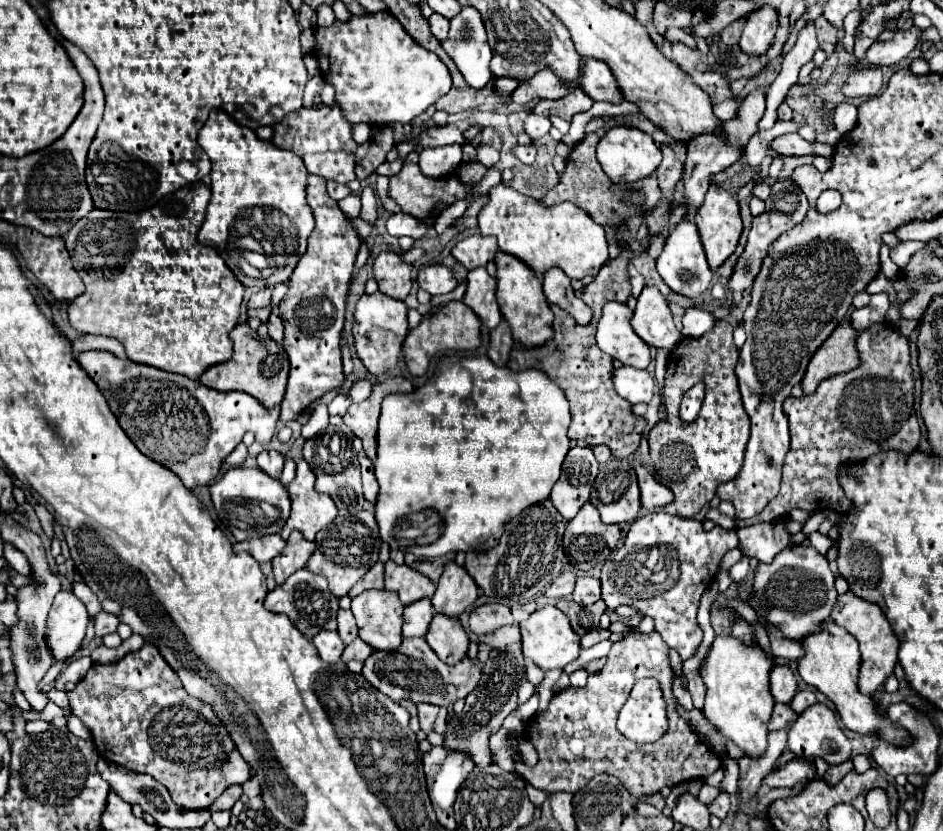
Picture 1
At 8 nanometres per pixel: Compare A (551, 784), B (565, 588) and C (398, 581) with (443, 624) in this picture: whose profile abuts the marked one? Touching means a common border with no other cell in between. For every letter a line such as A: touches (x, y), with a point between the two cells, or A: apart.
A: apart
B: apart
C: apart

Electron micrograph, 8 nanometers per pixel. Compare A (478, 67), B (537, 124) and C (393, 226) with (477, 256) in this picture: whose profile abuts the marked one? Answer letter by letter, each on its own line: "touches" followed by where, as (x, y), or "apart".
A: apart
B: apart
C: apart

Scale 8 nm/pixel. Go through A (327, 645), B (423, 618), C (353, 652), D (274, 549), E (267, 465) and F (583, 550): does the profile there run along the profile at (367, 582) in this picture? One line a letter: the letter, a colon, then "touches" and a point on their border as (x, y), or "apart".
A: apart
B: apart
C: apart
D: apart
E: apart
F: apart

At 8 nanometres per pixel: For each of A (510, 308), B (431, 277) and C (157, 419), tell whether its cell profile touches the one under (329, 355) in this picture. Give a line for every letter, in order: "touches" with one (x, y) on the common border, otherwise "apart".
A: apart
B: apart
C: touches (279, 413)

